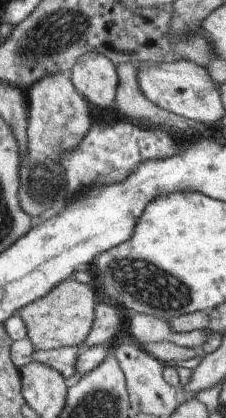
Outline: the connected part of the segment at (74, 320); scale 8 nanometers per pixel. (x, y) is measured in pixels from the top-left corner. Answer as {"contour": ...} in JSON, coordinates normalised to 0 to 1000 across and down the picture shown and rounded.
{"contour":[[[319,663],[243,682],[177,715],[93,734],[75,746],[115,785],[115,806],[150,837],[235,837],[261,830],[350,830],[385,806],[412,763],[420,696],[394,682],[341,677]]]}

